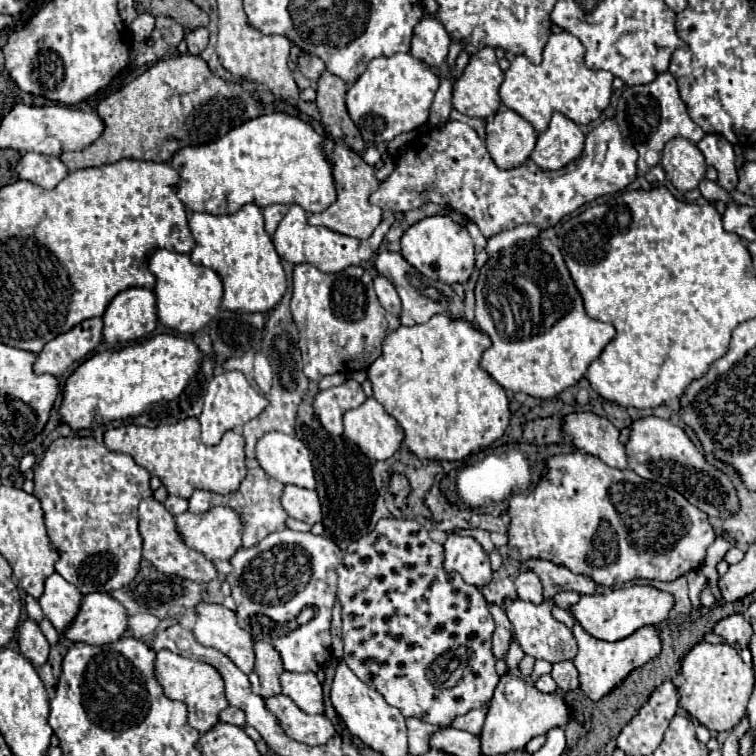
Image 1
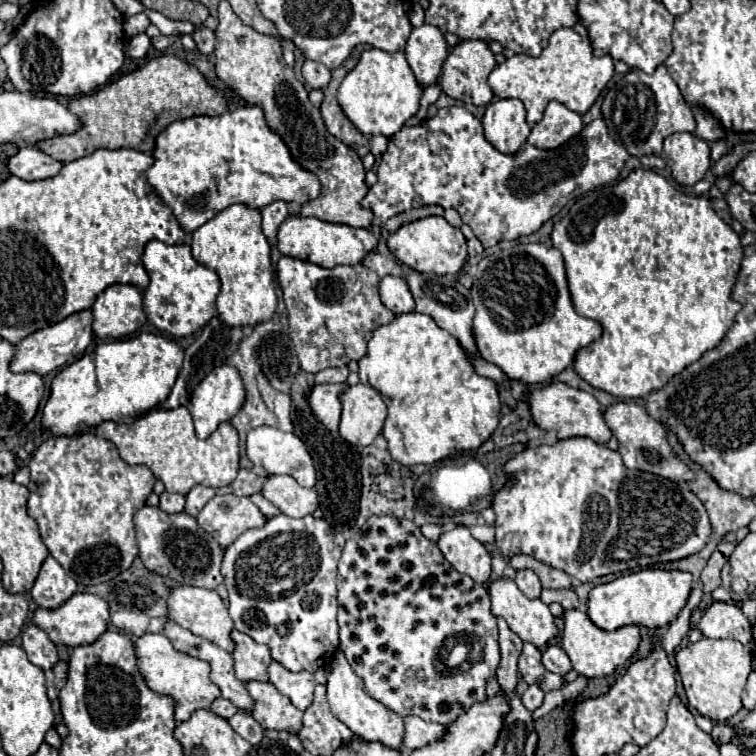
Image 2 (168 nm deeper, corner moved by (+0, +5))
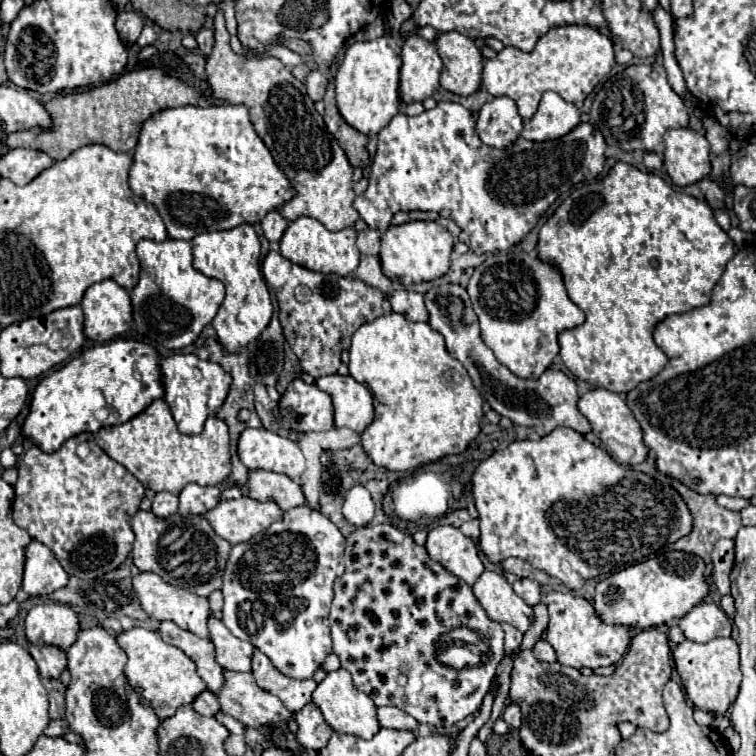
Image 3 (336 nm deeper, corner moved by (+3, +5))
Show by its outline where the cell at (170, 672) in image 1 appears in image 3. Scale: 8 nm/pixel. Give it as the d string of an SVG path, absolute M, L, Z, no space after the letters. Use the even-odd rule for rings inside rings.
M132 627L116 635L116 643L128 655L124 673L126 673L130 687L140 693L142 701L146 701L160 719L172 717L180 705L192 703L194 697L206 689L206 683L196 673L194 661L178 647L164 643L156 631Z

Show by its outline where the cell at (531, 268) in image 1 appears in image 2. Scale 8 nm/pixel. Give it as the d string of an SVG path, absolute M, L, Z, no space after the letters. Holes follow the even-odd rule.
M503 243L499 245L501 249L483 257L479 261L479 269L477 269L477 279L473 281L473 287L471 287L471 295L473 295L473 303L475 303L475 319L473 319L473 329L475 329L475 335L477 335L477 347L481 351L481 357L487 361L487 363L493 363L497 365L511 381L517 379L517 381L523 381L523 383L547 383L551 381L555 375L559 375L561 371L565 371L567 367L573 365L575 361L575 355L581 347L585 345L591 345L593 341L597 341L603 333L603 327L599 321L593 321L593 319L587 319L587 317L581 317L575 313L573 309L573 303L571 303L571 293L569 293L569 287L567 287L567 277L565 277L565 265L563 265L563 255L559 249L551 247L551 245L543 245L543 243Z

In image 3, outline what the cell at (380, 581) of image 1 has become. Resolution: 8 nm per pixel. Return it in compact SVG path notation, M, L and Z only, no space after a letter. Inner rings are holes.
M376 525L376 527L360 527L360 529L356 529L356 531L346 539L346 555L344 555L344 557L346 557L346 571L344 571L344 575L342 575L342 577L336 581L336 585L334 585L334 601L332 601L330 617L328 617L328 619L330 619L330 623L332 623L334 653L338 655L342 667L352 675L354 685L356 685L362 693L366 693L366 695L374 701L374 705L394 705L394 707L406 711L408 715L412 715L416 721L428 723L430 727L436 727L436 729L448 727L448 725L452 725L452 723L456 723L456 721L460 721L460 719L466 719L468 715L476 713L478 707L482 705L482 699L484 699L484 695L486 695L490 683L494 681L496 667L498 667L498 663L500 663L500 659L502 659L502 655L504 655L504 631L502 631L502 627L500 627L498 623L494 623L494 621L490 621L490 619L486 617L486 611L482 609L482 605L480 605L478 599L474 597L472 587L466 585L464 581L458 581L458 577L446 573L446 571L442 569L442 565L430 561L430 557L428 557L428 553L426 553L424 547L418 547L406 531L400 531L400 529L392 527L392 525ZM456 627L468 627L468 629L476 631L476 633L480 635L480 639L484 641L486 647L482 647L482 661L480 661L480 665L464 667L464 669L460 669L460 671L452 671L452 673L458 673L458 675L444 677L444 665L438 661L436 643L438 643L438 639L440 639L442 633L448 633L448 631L452 631L452 629L456 629Z

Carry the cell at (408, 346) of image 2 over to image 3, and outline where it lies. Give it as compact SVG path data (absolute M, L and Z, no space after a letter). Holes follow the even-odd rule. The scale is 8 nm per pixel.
M400 313L382 315L370 323L364 323L352 335L350 345L350 375L366 385L374 395L374 421L360 433L360 445L374 465L390 471L406 471L432 463L440 457L462 453L470 441L480 433L482 397L474 389L470 375L462 363L448 355L444 337L428 323L412 323Z

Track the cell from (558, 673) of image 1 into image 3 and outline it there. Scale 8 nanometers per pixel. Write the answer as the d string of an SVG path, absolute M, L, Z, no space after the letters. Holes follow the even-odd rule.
M538 639L538 643L534 645L532 653L534 653L534 657L540 659L540 661L548 661L548 663L554 663L554 661L556 661L554 647L552 647L548 641L544 641L544 639Z

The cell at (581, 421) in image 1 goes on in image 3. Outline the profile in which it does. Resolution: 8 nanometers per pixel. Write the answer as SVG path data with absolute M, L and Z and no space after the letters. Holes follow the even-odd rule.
M438 285L426 295L426 309L430 313L430 327L446 339L446 349L454 355L468 371L472 385L480 391L482 399L502 417L508 417L514 425L534 427L538 435L548 435L556 427L570 427L578 433L588 433L590 423L578 411L578 389L560 369L546 369L540 379L520 379L510 369L500 365L494 353L480 339L478 317L472 311L470 297L462 285Z

